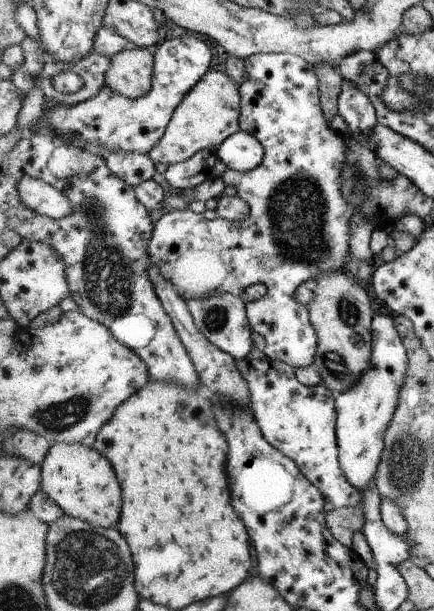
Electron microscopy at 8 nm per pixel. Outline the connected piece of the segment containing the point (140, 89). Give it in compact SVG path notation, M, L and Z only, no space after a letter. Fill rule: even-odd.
M129 48L116 54L111 70L107 72L108 86L119 90L131 100L147 96L153 90L156 68L155 49Z

